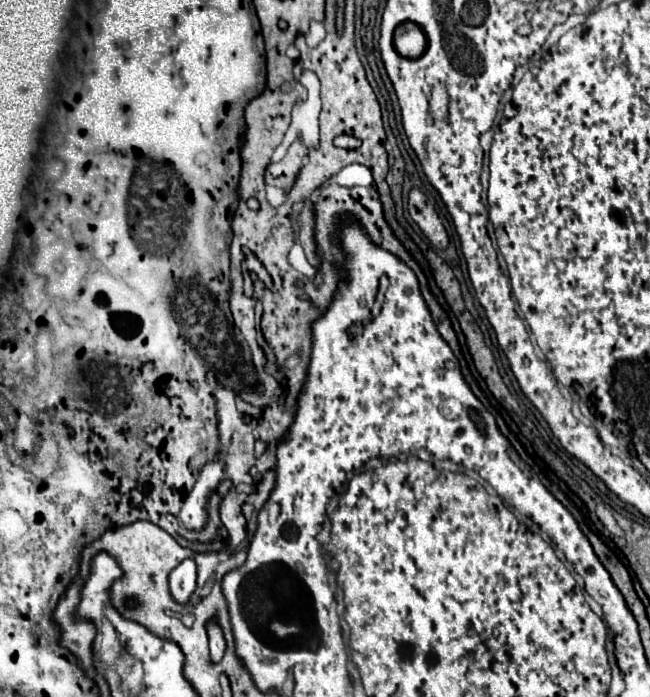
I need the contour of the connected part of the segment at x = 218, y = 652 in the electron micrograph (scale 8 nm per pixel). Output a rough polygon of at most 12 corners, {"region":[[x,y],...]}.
{"region":[[209,621],[210,658],[220,662],[226,650],[224,632],[218,622]]}

